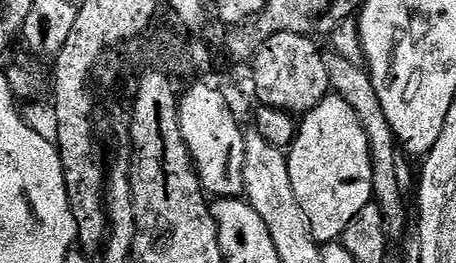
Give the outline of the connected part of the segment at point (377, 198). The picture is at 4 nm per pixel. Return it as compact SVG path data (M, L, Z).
M333 52L325 53L324 61L326 62L327 74L330 76L333 93L350 104L367 132L371 152L373 199L379 209L382 210L383 229L386 230L388 240L396 244L406 234L408 210L400 184L398 172L400 150L396 136L393 134L393 128L387 121L382 102L378 99L377 91L374 90L372 75L364 66L348 62L342 56Z

